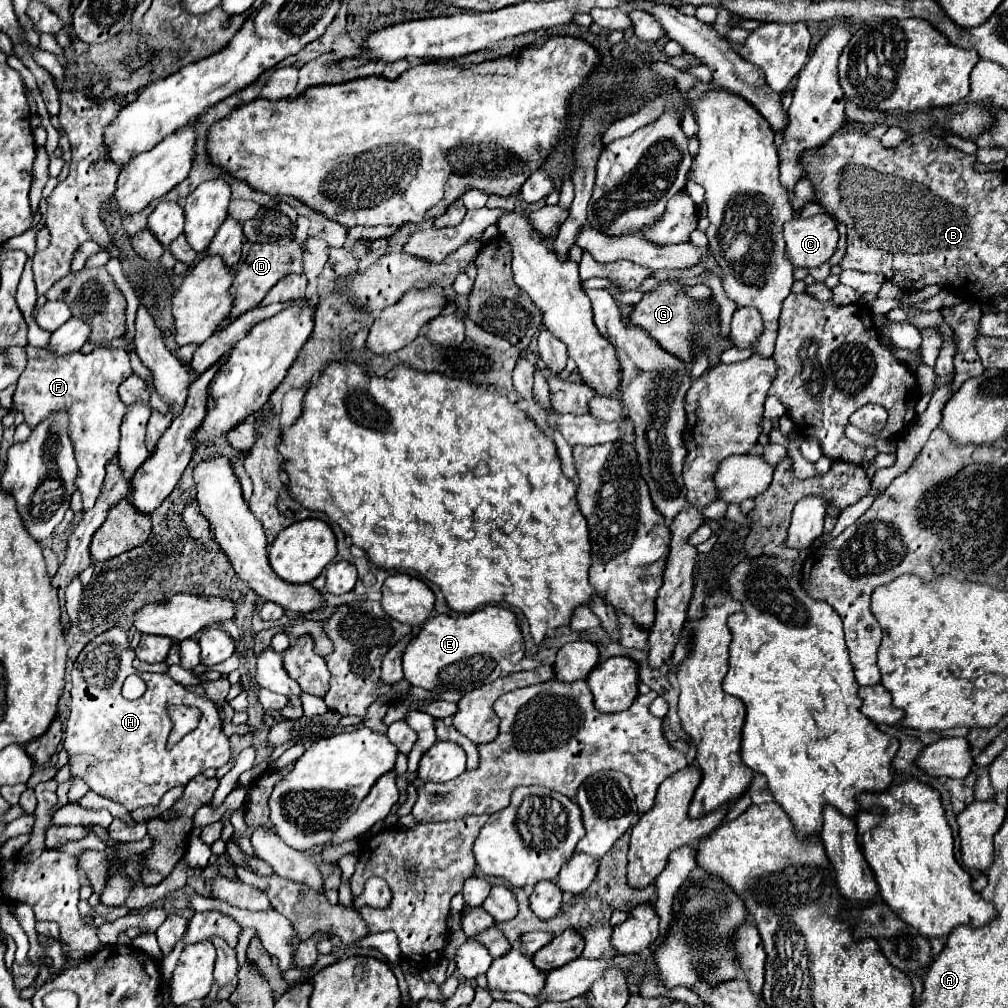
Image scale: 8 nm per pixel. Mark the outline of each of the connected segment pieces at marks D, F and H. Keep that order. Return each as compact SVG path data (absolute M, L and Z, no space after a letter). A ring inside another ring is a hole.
M291 241L287 245L245 243L243 255L237 265L237 275L229 289L229 293L233 295L233 309L229 313L229 319L233 321L233 319L241 317L245 311L257 307L263 301L263 297L267 295L267 291L289 273L303 273L303 249L295 241Z
M27 345L27 367L19 377L15 395L13 395L13 403L15 409L21 411L25 415L25 423L35 429L41 421L45 421L49 415L53 415L55 411L67 411L69 415L69 439L73 443L73 451L75 451L75 461L79 465L79 475L77 475L77 489L83 495L83 509L91 509L95 505L95 499L101 491L103 479L105 479L105 467L107 463L117 455L117 447L119 447L119 427L127 415L127 405L119 399L117 389L119 385L131 375L131 363L129 363L129 355L123 349L105 349L99 347L87 355L83 353L69 353L63 357L57 357L45 349L39 347L31 347Z
M117 625L97 635L95 639L91 639L79 653L75 667L71 671L71 685L73 685L71 687L71 715L67 721L63 747L69 753L71 775L81 777L89 785L91 791L115 803L121 803L127 811L135 811L147 805L157 807L165 791L169 791L175 785L189 783L193 777L203 773L207 767L215 767L215 769L223 767L231 757L231 747L229 747L229 737L223 733L217 705L209 697L197 695L185 689L181 683L173 681L169 675L139 673L133 667L135 649L131 649L129 645L131 645L129 629L123 625ZM133 673L139 675L147 683L145 695L137 701L129 701L121 695L123 681ZM171 705L195 705L201 709L203 715L201 715L201 723L197 729L193 729L177 745L167 749L167 737L169 737L169 731L173 729L171 717L167 713Z

